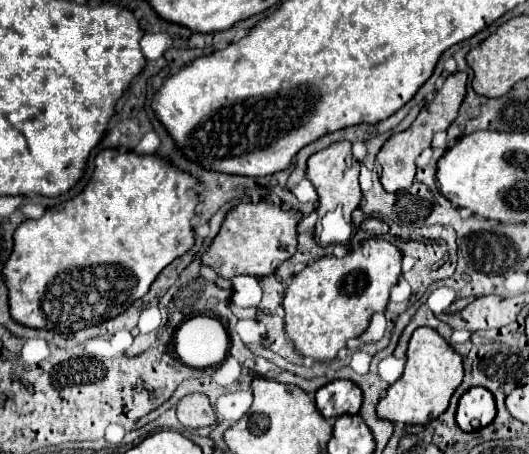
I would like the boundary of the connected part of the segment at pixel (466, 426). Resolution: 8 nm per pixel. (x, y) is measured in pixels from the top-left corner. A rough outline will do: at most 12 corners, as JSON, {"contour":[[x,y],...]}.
{"contour":[[471,388],[459,400],[457,424],[473,432],[493,422],[495,398],[487,388]]}

